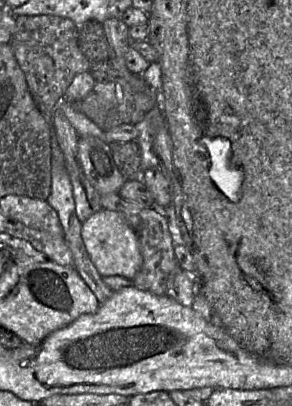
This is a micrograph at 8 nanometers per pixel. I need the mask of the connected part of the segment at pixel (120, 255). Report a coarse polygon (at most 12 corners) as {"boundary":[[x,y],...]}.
{"boundary":[[115,211],[83,222],[82,239],[102,277],[133,280],[143,257]]}

